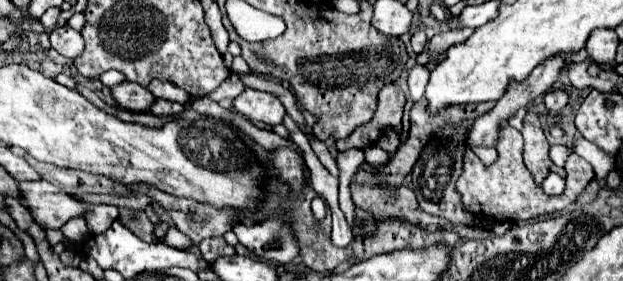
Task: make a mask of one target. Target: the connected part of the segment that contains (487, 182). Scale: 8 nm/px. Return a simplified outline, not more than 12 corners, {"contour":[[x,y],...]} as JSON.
{"contour":[[499,128],[497,160],[465,154],[457,180],[471,214],[527,222],[567,208],[593,180],[577,154],[547,196],[523,164],[521,132]]}

